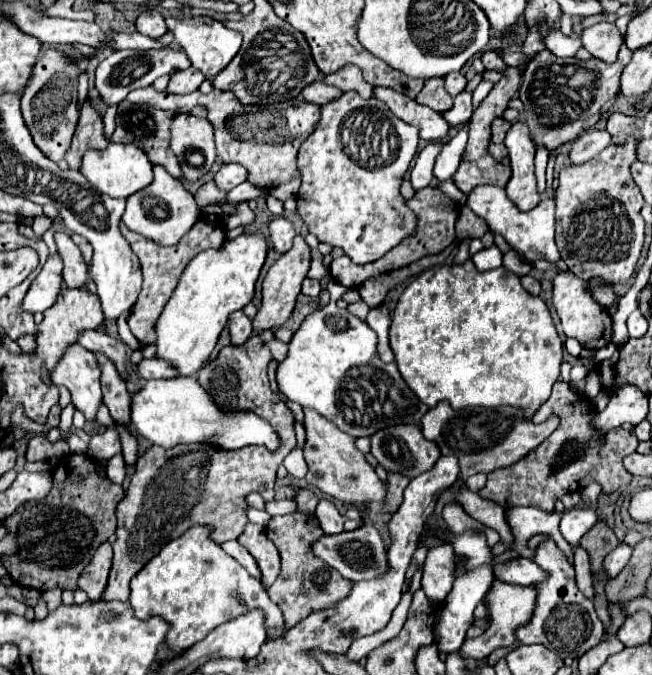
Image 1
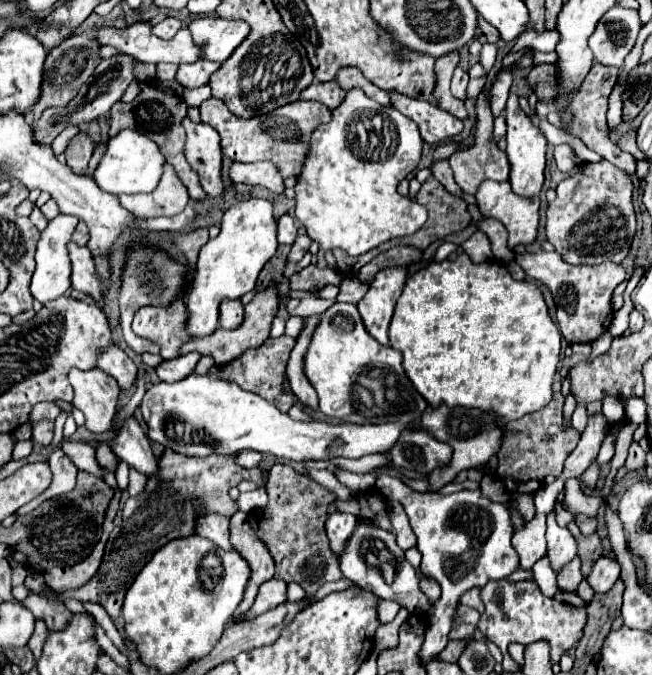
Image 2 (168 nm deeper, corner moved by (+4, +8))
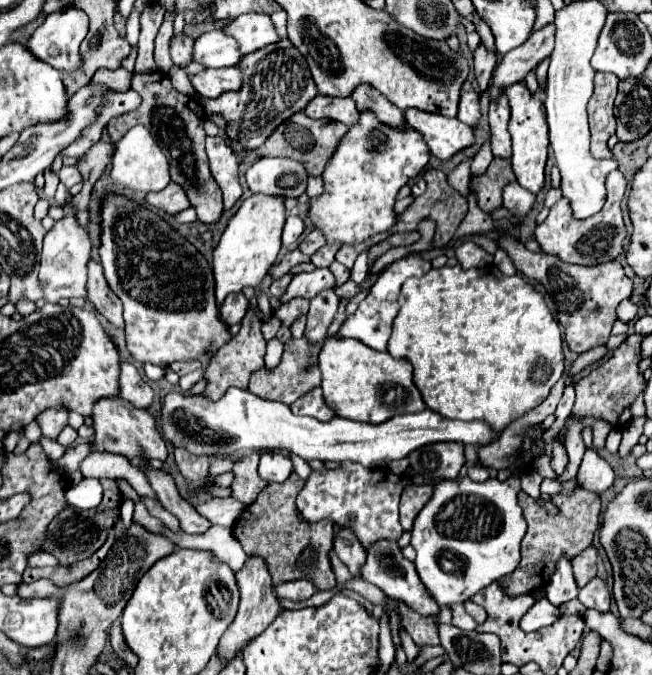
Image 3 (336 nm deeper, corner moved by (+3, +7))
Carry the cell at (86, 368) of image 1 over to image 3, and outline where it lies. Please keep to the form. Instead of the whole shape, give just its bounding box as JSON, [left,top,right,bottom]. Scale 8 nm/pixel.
[92,398,168,460]

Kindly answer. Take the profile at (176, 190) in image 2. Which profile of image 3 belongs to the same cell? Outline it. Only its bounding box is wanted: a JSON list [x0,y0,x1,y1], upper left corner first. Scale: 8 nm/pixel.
[146,182,190,216]

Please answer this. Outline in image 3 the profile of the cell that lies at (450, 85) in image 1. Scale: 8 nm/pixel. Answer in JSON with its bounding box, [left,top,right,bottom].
[458,82,482,128]

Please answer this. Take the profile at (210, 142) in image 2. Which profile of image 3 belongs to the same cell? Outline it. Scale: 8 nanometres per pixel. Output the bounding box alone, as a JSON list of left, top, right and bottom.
[206,136,242,210]

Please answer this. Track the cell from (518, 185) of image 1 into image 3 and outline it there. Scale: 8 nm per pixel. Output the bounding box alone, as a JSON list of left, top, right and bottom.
[506,82,548,194]

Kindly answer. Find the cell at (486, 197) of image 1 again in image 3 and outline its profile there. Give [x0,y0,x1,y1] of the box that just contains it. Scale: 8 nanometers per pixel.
[504,182,534,216]

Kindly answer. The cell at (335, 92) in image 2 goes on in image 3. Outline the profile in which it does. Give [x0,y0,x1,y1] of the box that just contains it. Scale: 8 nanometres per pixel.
[304,94,358,126]

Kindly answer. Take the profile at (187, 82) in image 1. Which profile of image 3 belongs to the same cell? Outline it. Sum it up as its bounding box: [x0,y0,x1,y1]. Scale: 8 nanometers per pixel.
[192,68,242,98]

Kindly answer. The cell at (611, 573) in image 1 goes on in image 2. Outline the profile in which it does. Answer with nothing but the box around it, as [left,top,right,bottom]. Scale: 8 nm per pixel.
[587,555,621,593]

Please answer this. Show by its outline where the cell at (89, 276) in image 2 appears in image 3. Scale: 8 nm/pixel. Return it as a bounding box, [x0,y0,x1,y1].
[88,260,124,328]

